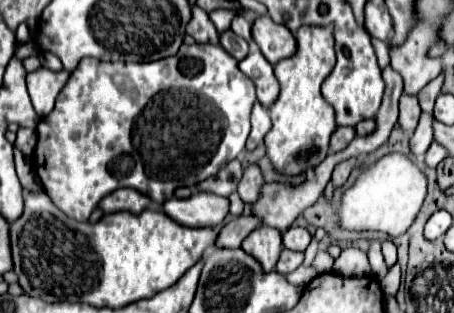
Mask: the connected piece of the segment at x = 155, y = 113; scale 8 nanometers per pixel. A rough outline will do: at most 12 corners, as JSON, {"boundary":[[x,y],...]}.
{"boundary":[[221,46],[85,58],[33,170],[87,222],[241,154],[253,80]]}

